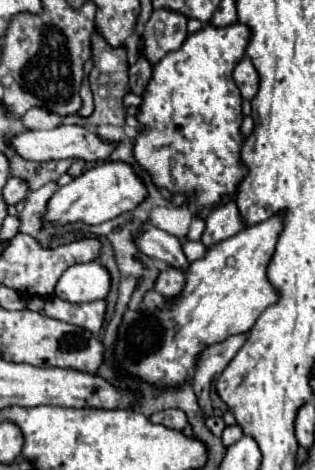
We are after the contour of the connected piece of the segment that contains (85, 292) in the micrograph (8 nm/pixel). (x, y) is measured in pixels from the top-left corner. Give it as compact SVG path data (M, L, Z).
M89 261L69 267L55 285L55 295L71 303L89 303L107 299L109 289L111 277L105 265L101 261Z

